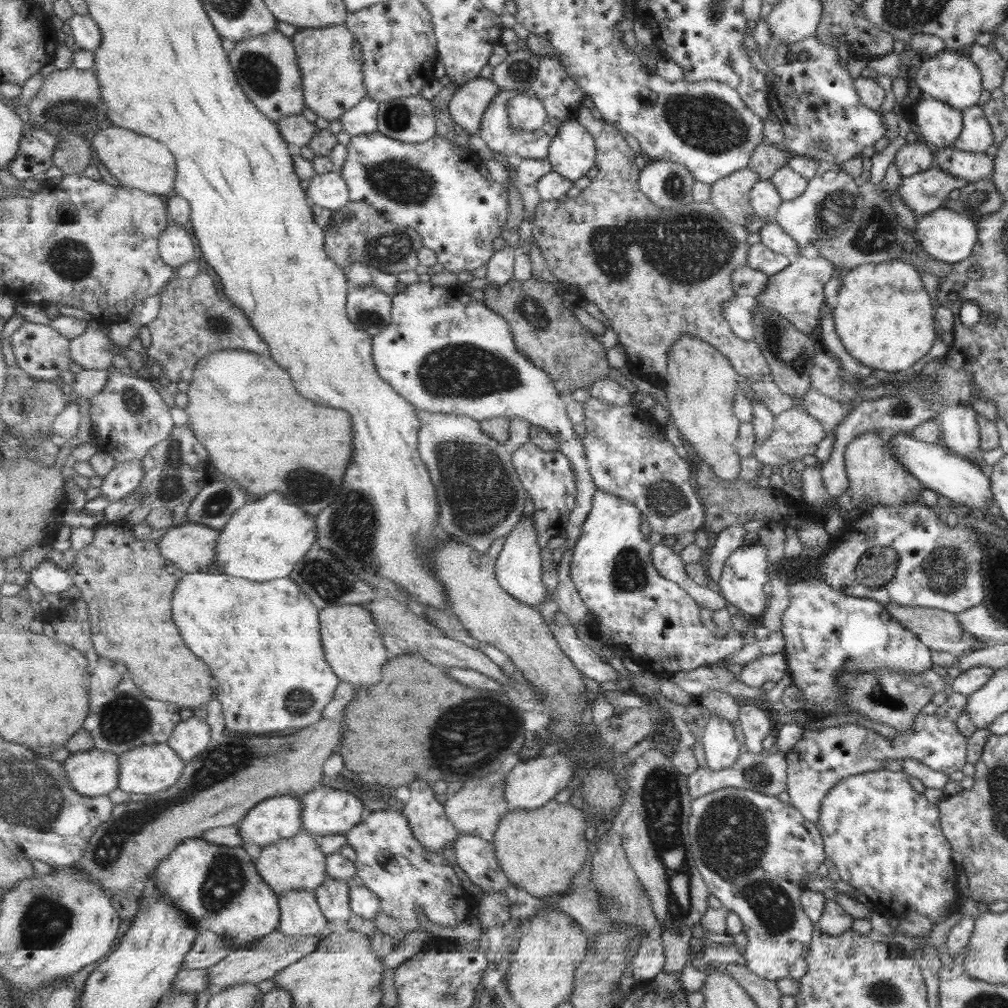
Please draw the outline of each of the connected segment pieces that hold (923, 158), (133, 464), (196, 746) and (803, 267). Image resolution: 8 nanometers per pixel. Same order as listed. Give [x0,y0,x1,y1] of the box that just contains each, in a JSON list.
[[892,142,933,177],[100,460,145,501],[168,716,212,763],[754,256,833,335]]

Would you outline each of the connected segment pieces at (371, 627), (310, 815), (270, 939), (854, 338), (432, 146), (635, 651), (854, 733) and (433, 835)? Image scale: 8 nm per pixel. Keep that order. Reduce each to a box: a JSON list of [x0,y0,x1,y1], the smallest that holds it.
[[320,605,393,689],[300,785,365,835],[208,930,323,989],[831,259,939,373],[340,132,510,275],[570,489,743,674],[784,712,967,824],[403,780,460,852]]

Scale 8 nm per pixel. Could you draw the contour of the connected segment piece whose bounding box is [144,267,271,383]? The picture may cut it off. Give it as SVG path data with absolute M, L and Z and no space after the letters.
M202 267L200 273L192 278L175 277L168 283L161 295L161 312L157 320L148 324L151 345L144 350L146 363L156 360L164 369L164 374L172 382L194 379L196 364L212 352L241 349L259 354L271 354L267 341L252 325L252 320L235 308L229 298L225 298L211 274Z

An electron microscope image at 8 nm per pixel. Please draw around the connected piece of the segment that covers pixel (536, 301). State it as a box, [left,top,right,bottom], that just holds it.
[483,276,611,398]

